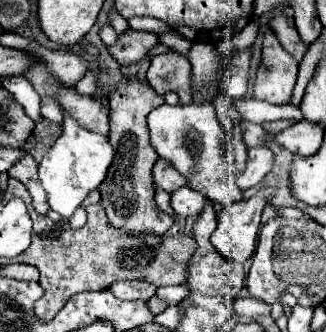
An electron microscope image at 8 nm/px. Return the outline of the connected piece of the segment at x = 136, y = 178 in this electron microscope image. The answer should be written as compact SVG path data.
M137 78L123 82L109 98L111 108L111 134L109 140L115 148L115 160L109 168L107 178L99 186L101 190L101 206L107 212L111 226L127 230L131 234L151 232L151 234L165 234L173 226L173 218L161 212L153 200L153 174L151 168L159 158L153 146L149 144L149 128L147 116L151 110L163 104L163 96L157 94L147 82Z

